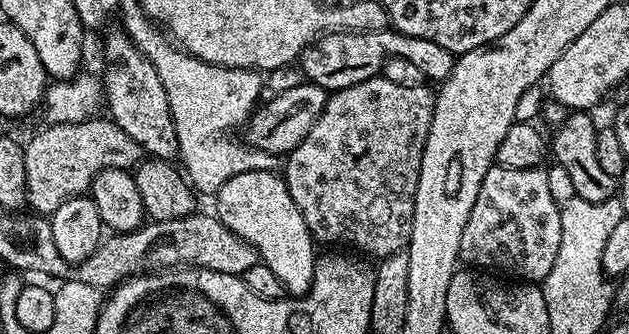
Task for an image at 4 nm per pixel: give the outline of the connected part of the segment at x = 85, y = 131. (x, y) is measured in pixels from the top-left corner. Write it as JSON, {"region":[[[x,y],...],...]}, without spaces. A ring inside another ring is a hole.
{"region":[[[93,117],[82,123],[60,123],[41,128],[46,134],[46,165],[48,175],[56,175],[56,181],[48,183],[44,177],[32,177],[28,167],[23,167],[25,175],[25,202],[31,203],[38,213],[52,213],[71,197],[89,192],[90,183],[103,167],[133,168],[140,159],[140,149],[124,129],[109,117]]]}

